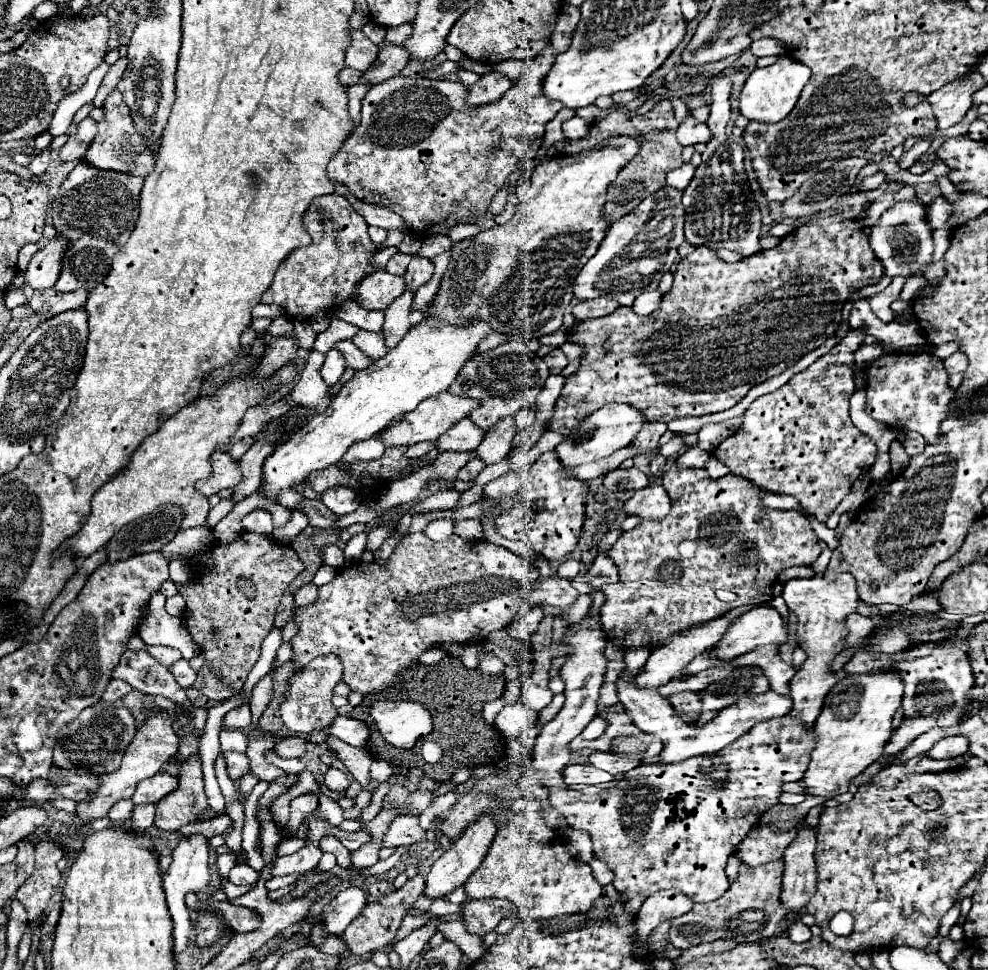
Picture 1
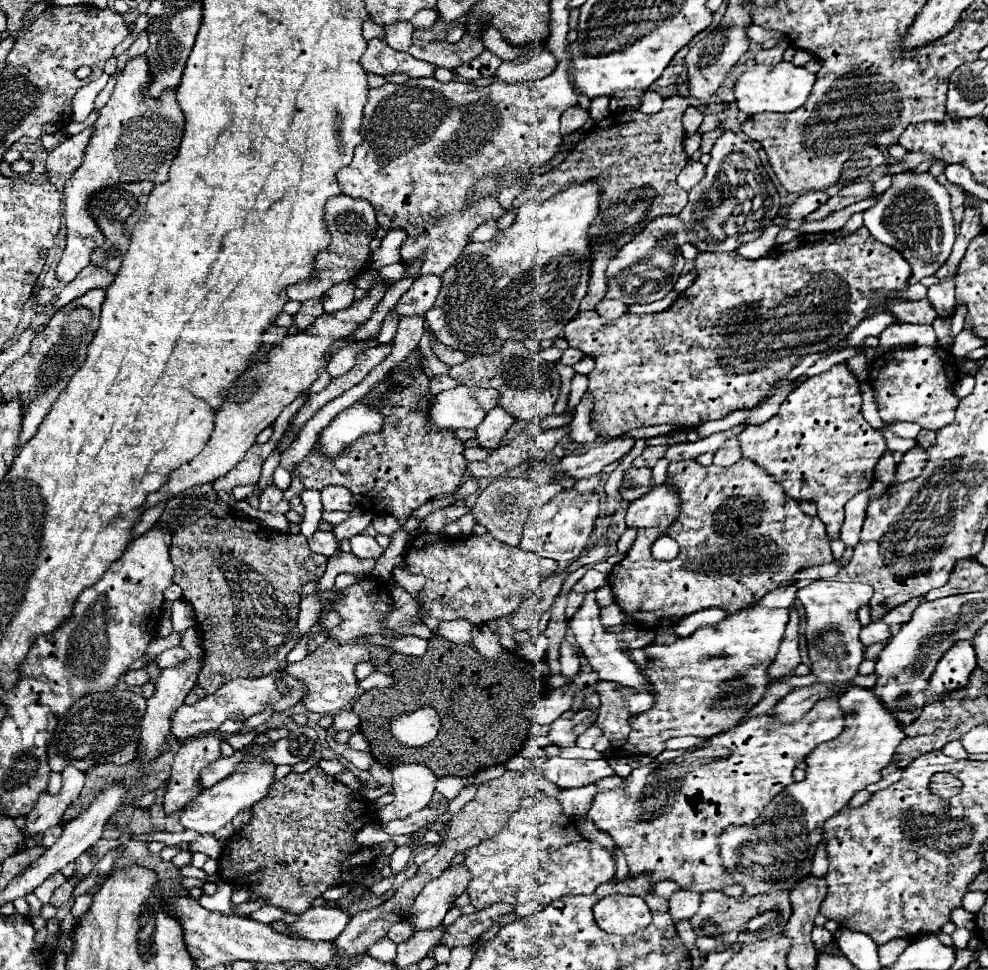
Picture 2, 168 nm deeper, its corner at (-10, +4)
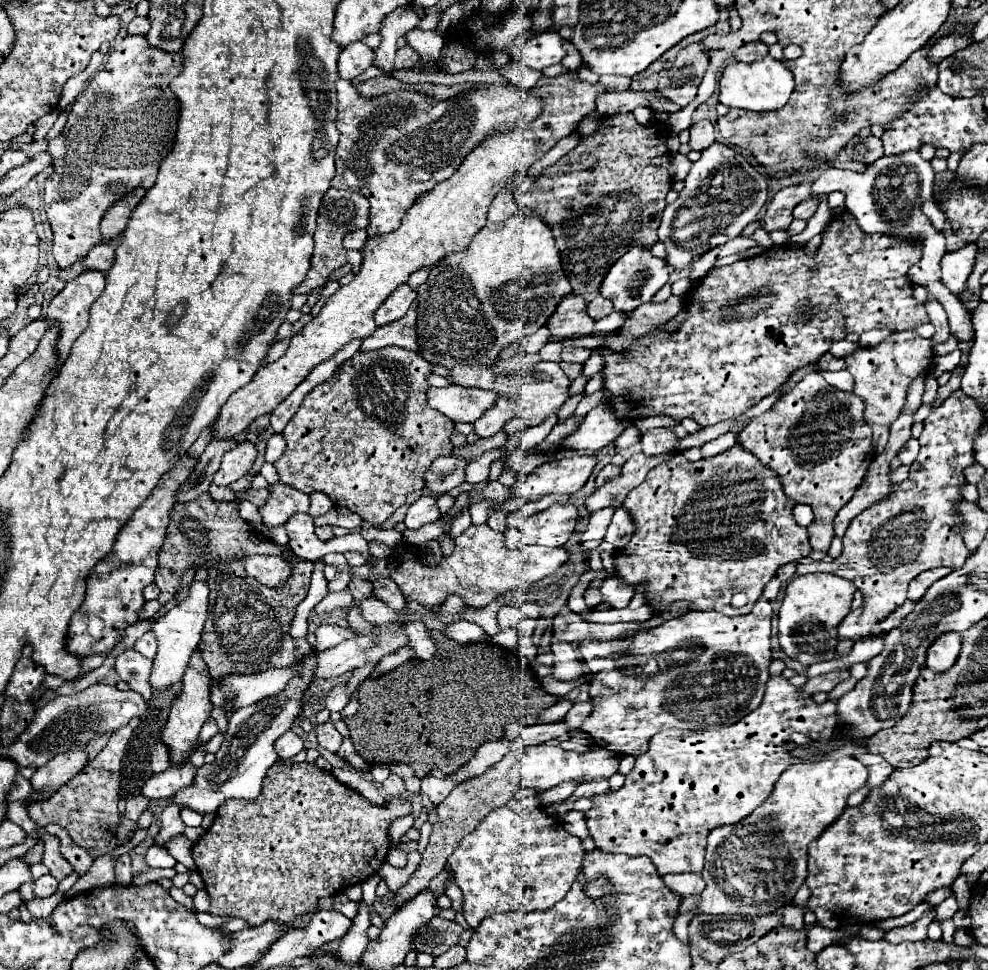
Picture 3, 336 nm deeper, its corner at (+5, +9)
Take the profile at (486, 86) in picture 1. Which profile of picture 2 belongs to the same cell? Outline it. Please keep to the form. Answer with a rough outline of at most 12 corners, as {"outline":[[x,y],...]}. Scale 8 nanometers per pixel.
{"outline":[[548,50],[502,62],[494,80],[506,84],[538,80],[556,66]]}

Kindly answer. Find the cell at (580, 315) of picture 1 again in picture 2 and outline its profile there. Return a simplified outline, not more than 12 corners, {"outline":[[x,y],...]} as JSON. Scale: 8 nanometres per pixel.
{"outline":[[600,300],[596,312],[614,320],[628,312],[620,300]]}

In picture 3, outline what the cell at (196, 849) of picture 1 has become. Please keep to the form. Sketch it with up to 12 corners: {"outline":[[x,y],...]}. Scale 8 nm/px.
{"outline":[[317,651],[281,693],[229,715],[215,763],[173,797],[207,815],[257,797],[275,741],[301,717]]}

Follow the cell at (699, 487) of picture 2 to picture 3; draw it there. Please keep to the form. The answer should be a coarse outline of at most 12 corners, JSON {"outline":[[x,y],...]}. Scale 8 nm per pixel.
{"outline":[[739,443],[651,469],[617,575],[655,611],[745,615],[811,553]]}

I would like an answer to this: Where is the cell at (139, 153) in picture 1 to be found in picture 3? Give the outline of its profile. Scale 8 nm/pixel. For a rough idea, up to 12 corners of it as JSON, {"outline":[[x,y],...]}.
{"outline":[[113,45],[49,141],[61,269],[153,187],[181,107],[181,51]]}

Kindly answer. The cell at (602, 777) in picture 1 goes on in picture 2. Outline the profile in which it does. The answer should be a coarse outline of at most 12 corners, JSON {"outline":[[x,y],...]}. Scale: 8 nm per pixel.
{"outline":[[548,758],[546,780],[560,788],[584,786],[612,776],[600,760]]}

